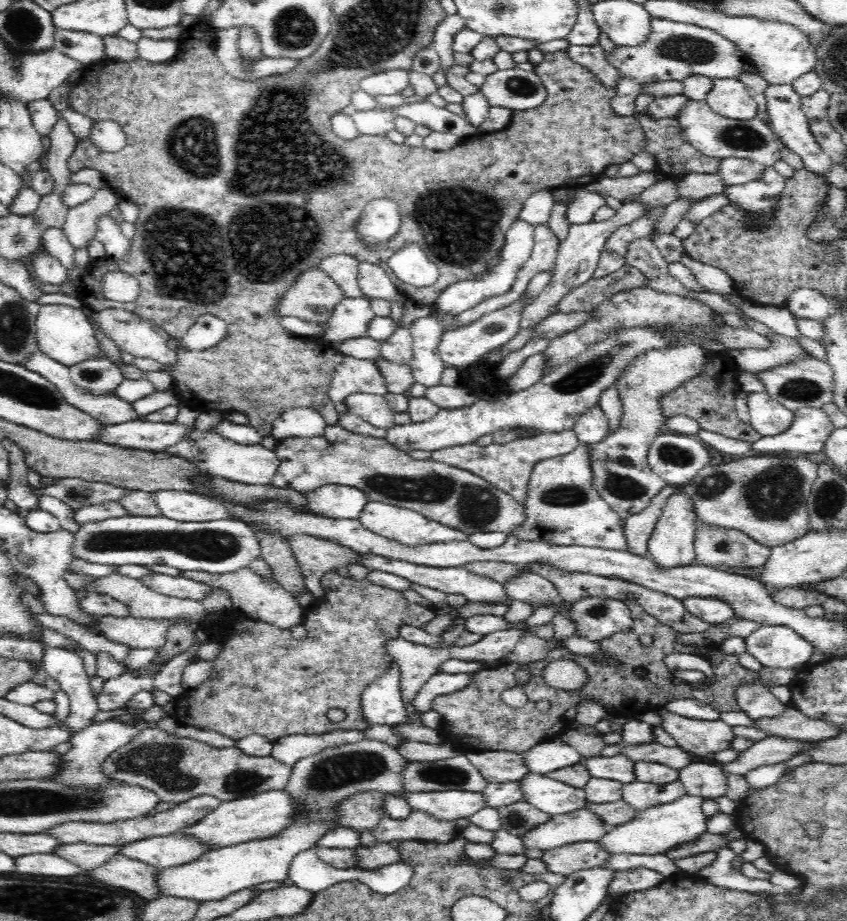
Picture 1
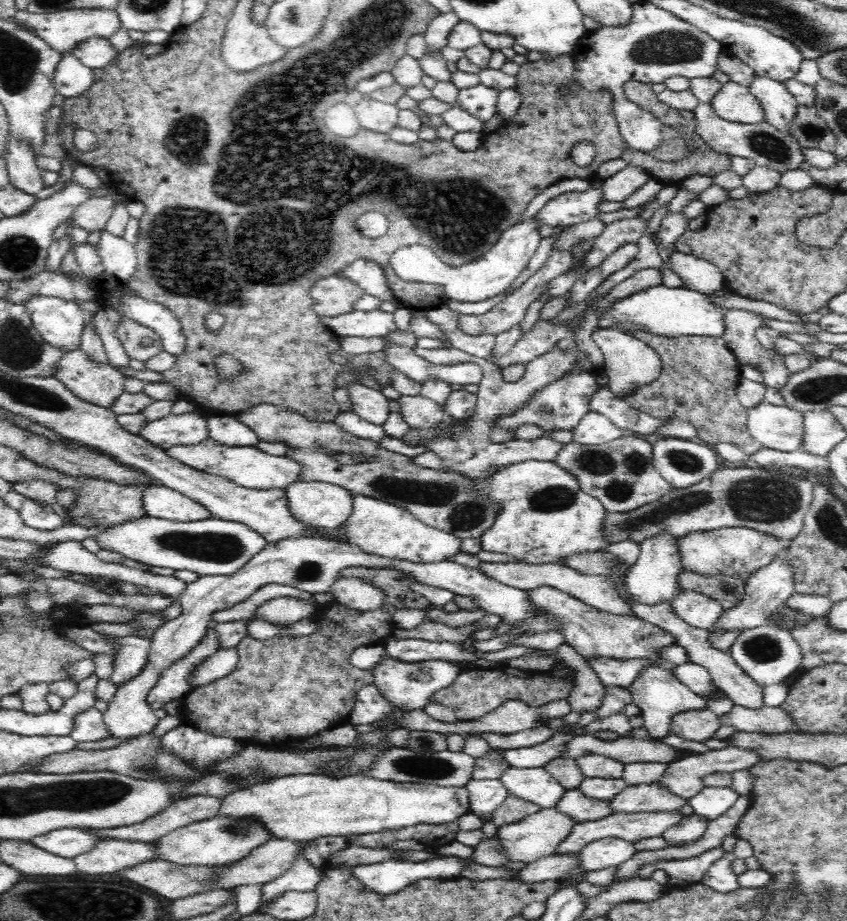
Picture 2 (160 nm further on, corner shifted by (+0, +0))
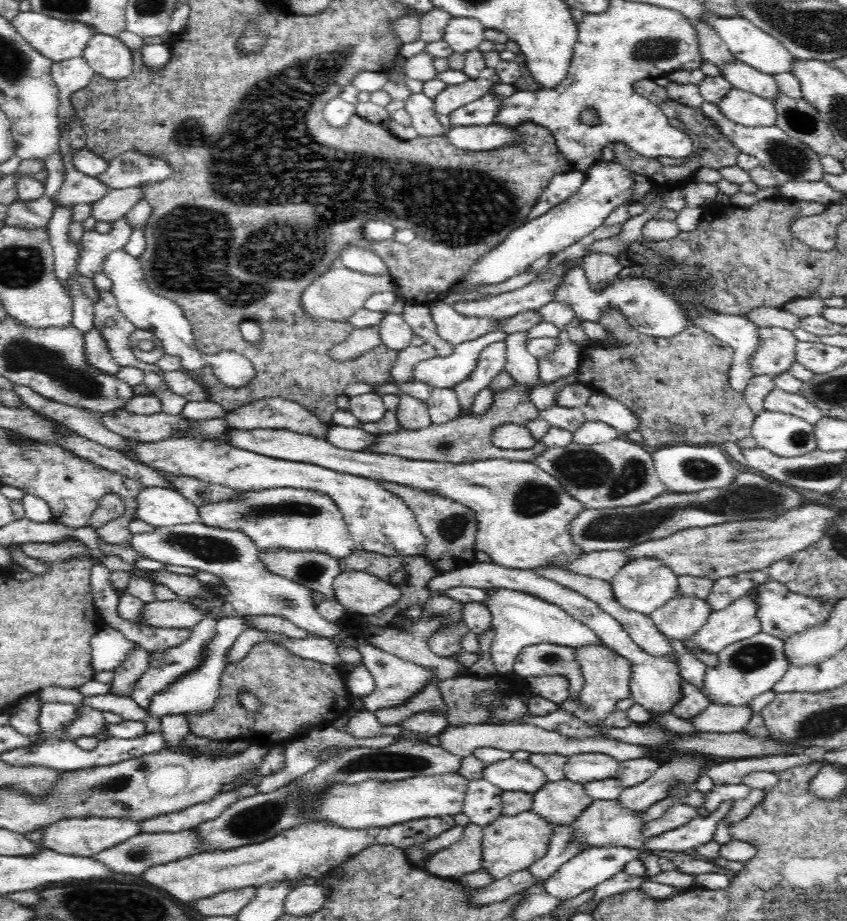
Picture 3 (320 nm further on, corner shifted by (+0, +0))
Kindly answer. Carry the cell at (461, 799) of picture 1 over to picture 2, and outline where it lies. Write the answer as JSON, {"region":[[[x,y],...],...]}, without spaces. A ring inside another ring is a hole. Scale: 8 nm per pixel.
{"region":[[[295,774],[226,795],[218,815],[234,819],[252,817],[264,823],[272,837],[309,841],[320,836],[350,836],[422,823],[449,823],[466,812],[469,812],[469,792],[465,786],[394,782],[364,775]]]}

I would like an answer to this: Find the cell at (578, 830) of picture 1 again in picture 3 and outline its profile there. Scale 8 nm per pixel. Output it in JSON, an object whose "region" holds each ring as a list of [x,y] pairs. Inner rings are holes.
{"region":[[[532,810],[514,816],[501,814],[483,828],[481,870],[496,880],[522,871],[546,854],[552,836],[554,825]]]}

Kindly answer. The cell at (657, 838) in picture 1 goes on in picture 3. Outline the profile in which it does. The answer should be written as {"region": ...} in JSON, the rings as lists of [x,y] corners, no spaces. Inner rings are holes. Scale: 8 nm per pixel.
{"region":[[[604,846],[604,848],[588,848],[584,851],[580,851],[577,855],[574,855],[568,862],[565,862],[560,866],[558,872],[556,872],[546,883],[546,891],[550,895],[557,899],[568,900],[580,896],[582,892],[590,890],[623,872],[624,865],[631,860],[639,858],[641,852],[635,848],[626,846]]]}

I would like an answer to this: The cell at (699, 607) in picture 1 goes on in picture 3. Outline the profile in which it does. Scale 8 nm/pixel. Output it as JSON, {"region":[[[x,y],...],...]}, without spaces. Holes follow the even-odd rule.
{"region":[[[678,595],[649,616],[658,631],[672,642],[683,641],[699,632],[712,614],[706,600]]]}

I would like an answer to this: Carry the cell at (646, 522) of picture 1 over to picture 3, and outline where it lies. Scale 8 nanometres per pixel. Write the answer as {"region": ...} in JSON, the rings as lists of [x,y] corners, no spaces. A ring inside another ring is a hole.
{"region":[[[623,549],[602,550],[586,552],[564,568],[574,574],[611,582],[616,573],[630,561],[631,558],[627,556],[627,552],[623,552]]]}

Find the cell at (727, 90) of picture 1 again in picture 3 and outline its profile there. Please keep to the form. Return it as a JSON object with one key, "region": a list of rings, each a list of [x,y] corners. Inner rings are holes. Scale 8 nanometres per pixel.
{"region":[[[732,88],[718,107],[727,120],[744,127],[775,126],[777,122],[775,104],[770,99],[738,88]]]}

